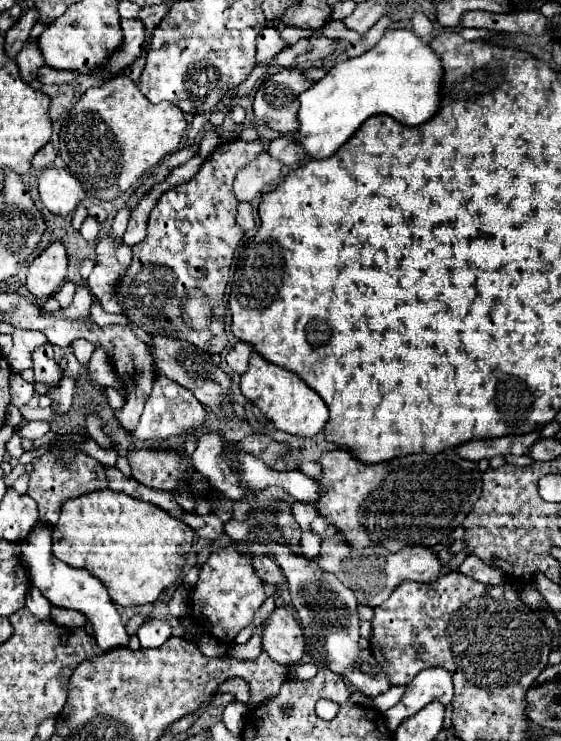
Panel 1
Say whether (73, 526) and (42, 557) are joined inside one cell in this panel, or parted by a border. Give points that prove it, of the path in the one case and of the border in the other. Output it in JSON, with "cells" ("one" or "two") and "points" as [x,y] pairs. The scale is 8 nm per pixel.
{"cells":"two","points":[[53,527],[52,554],[58,560],[68,564],[68,566],[86,569],[93,577],[97,578],[97,581],[102,582],[112,601]]}

